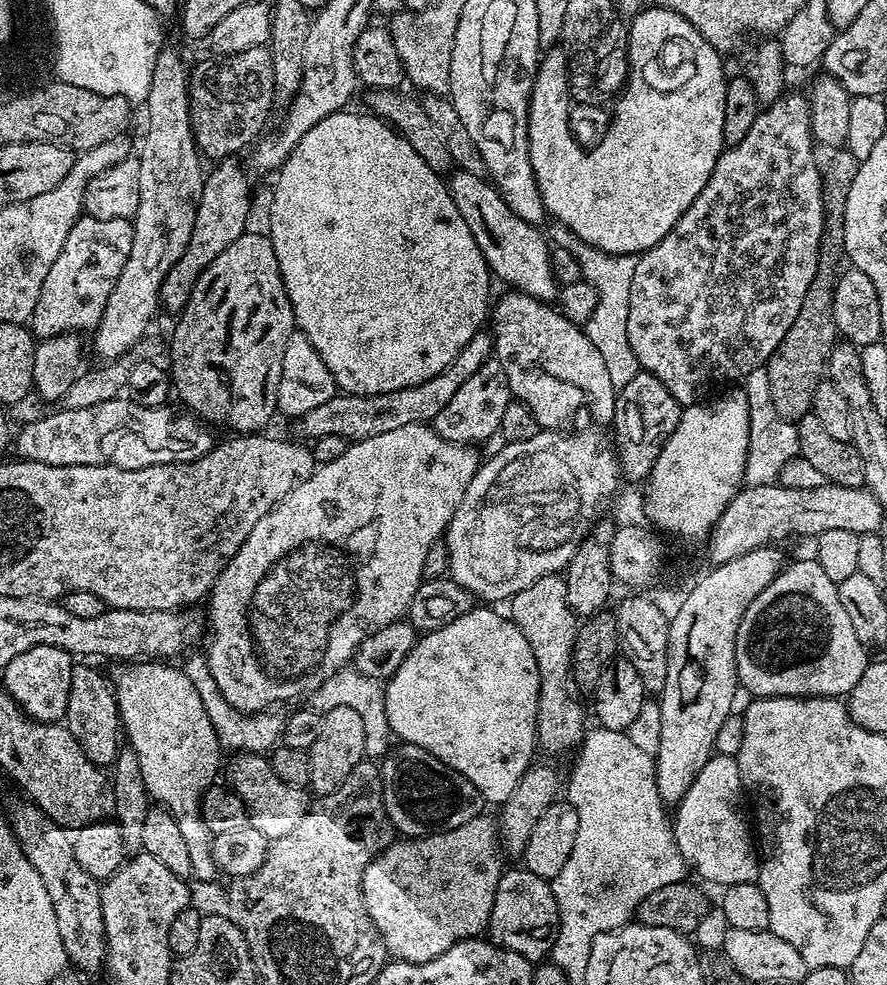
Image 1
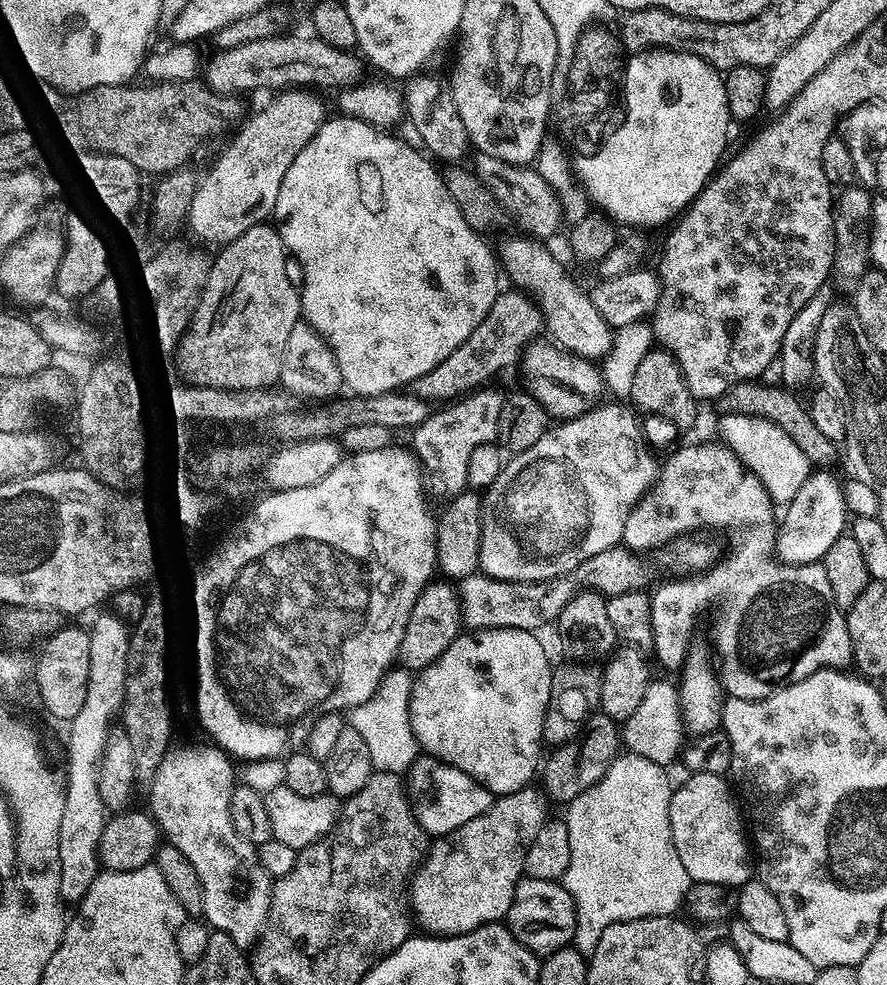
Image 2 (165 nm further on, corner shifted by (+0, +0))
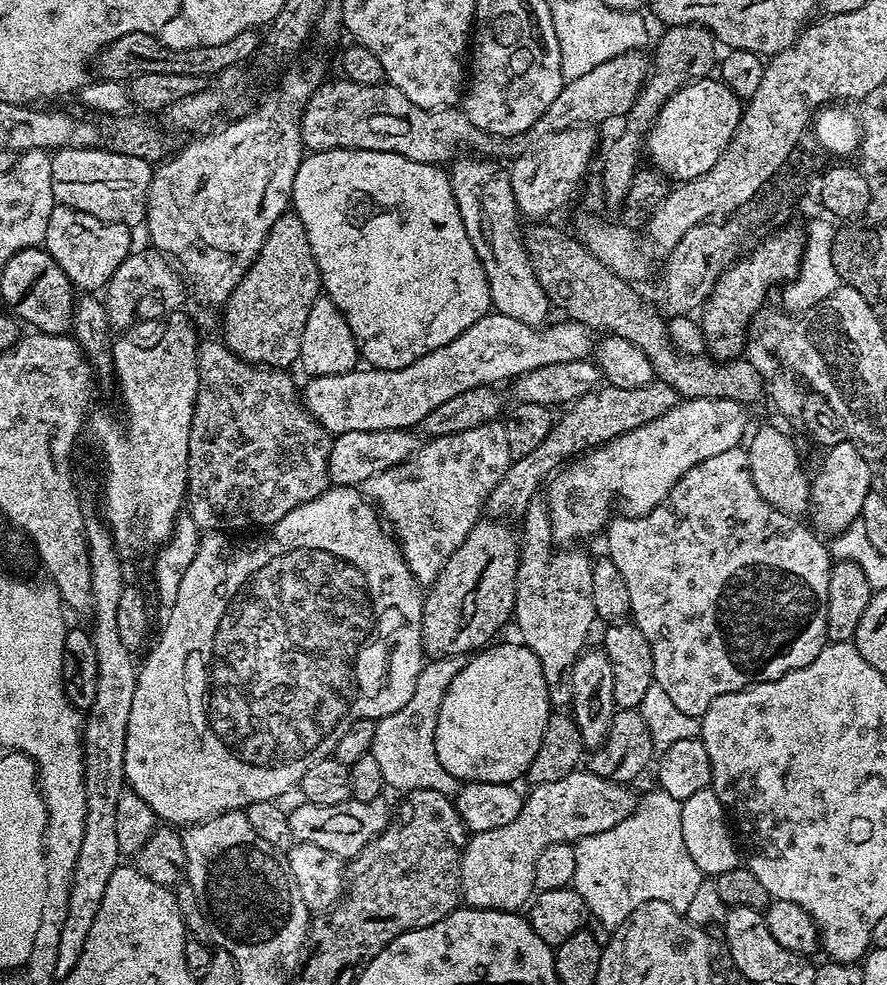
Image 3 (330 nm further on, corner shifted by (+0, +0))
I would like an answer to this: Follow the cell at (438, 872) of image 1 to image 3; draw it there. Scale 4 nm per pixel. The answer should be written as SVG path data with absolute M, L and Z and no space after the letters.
M587 770L566 774L566 778L559 782L535 785L532 793L524 796L524 805L522 810L518 810L518 818L514 818L514 822L498 826L498 830L482 830L467 837L464 851L460 853L460 895L463 903L469 908L519 913L534 896L534 866L538 863L538 854L551 844L575 845L582 838L590 838L590 834L602 834L602 830L610 830L610 826L622 822L622 818L636 808L638 796L632 790L627 784L618 784Z

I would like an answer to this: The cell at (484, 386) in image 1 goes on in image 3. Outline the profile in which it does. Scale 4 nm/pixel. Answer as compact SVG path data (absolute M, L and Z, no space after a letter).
M495 419L459 434L425 439L406 462L366 478L362 491L374 501L390 528L392 523L394 539L417 584L427 586L438 578L450 554L466 542L466 534L480 523L494 486L502 482L512 462L506 430Z

